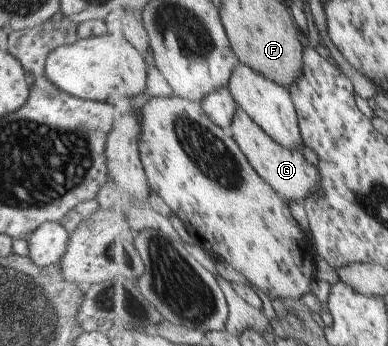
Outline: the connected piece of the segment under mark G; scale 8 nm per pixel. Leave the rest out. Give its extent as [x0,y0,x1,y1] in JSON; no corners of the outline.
[232,106,322,202]

